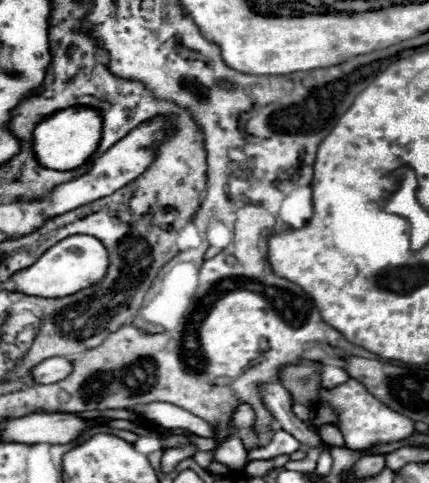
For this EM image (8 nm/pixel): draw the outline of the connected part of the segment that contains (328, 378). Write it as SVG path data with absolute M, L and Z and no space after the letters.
M319 362L319 374L321 374L321 382L325 388L335 388L339 384L343 384L349 376L341 366L329 364L329 362Z

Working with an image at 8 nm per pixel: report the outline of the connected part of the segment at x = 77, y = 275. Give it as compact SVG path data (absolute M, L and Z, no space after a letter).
M69 236L51 246L33 266L9 276L9 282L15 284L13 292L21 292L27 296L61 298L99 282L105 276L107 266L109 266L109 254L107 248L101 244L101 240L93 236Z

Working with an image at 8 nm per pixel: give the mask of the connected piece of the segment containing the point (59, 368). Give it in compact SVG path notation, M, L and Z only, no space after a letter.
M47 358L41 364L31 368L31 378L35 384L53 384L69 376L71 372L71 362L69 358Z

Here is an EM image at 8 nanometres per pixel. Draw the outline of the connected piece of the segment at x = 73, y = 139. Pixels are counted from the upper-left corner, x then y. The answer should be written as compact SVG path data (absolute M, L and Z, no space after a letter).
M85 106L57 110L39 120L33 128L35 160L51 170L79 168L97 150L99 140L101 140L101 116L97 110Z

